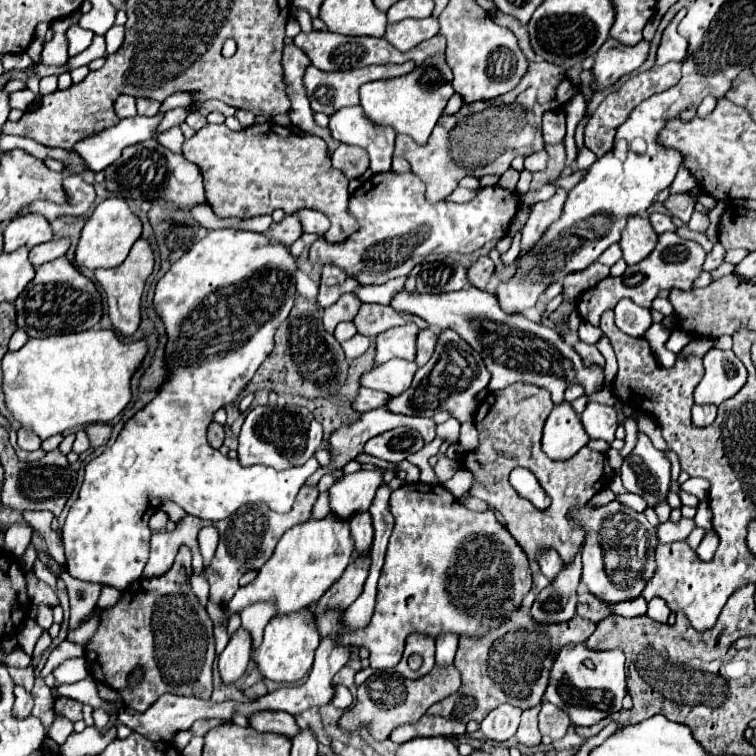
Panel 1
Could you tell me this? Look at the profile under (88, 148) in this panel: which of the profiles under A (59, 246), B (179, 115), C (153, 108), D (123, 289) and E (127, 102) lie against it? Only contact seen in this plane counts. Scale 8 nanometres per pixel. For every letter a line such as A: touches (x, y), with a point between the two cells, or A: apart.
A: apart
B: touches (158, 125)
C: touches (148, 116)
D: apart
E: touches (129, 116)

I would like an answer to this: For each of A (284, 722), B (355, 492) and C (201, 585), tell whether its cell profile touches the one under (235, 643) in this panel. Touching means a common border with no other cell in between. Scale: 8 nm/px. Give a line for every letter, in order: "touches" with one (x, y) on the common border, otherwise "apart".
A: apart
B: apart
C: apart

